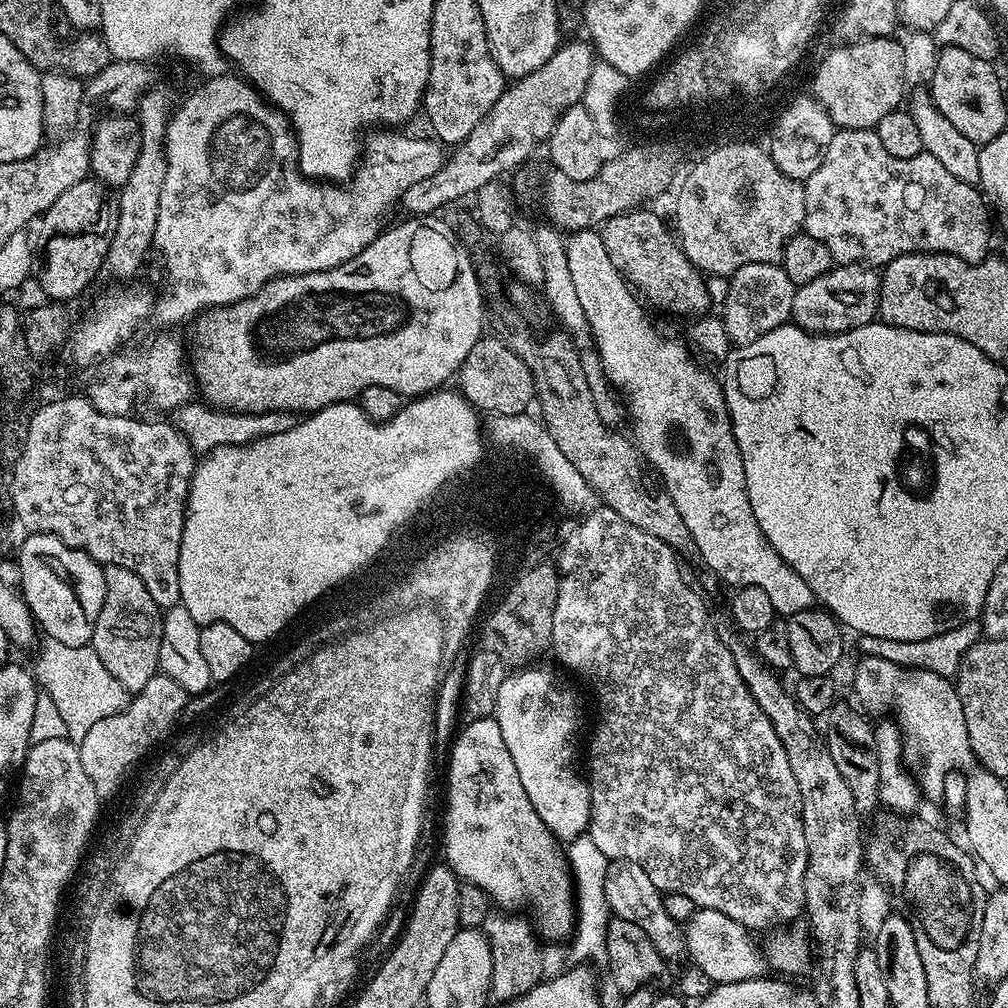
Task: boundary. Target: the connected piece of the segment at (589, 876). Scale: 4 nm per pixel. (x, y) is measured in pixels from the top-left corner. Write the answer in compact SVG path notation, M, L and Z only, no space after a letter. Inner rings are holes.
M588 835L578 836L569 843L566 850L569 869L574 881L574 907L576 909L576 923L570 946L570 956L574 962L588 960L590 962L607 961L606 938L608 924L612 919L609 904L606 902L605 880L606 870L610 863L608 856L599 850L594 840Z

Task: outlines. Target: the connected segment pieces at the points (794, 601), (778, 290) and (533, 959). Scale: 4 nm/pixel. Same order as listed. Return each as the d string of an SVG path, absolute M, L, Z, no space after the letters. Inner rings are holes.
M602 240L593 242L593 244L575 244L575 246L567 246L566 257L570 266L571 277L574 280L575 291L578 293L579 301L582 302L582 308L585 311L588 319L588 326L591 328L591 339L594 341L594 347L599 353L601 365L606 369L611 369L612 364L612 331L616 328L616 380L614 376L614 384L624 391L624 396L628 399L628 410L626 412L632 415L632 428L636 431L634 435L634 443L643 459L646 461L647 467L660 475L660 480L664 483L663 495L672 501L672 505L678 510L678 514L682 514L682 522L686 522L686 526L692 535L692 542L695 551L700 551L700 556L704 559L704 564L711 570L721 581L724 580L731 586L739 586L745 588L746 586L758 586L762 590L766 590L766 595L770 598L770 602L774 602L774 610L781 617L787 618L793 612L804 612L808 608L813 607L817 603L816 592L810 590L810 586L799 576L796 571L788 565L784 559L778 554L778 550L774 550L774 546L770 546L770 542L766 538L766 534L762 534L762 526L758 526L758 518L754 518L754 510L750 510L750 498L746 490L746 470L742 466L742 454L738 450L738 442L734 438L734 430L732 429L732 419L728 413L728 406L726 398L724 397L724 385L719 379L716 380L708 372L703 372L702 369L696 365L694 357L688 353L688 348L680 340L663 340L660 337L658 329L652 325L652 320L648 316L644 316L644 312L640 309L640 304L636 301L638 299L635 291L629 290L621 300L616 300L616 296L612 293L612 276L617 275L617 271L610 257L606 252L606 247Z
M780 264L742 266L727 284L728 293L724 296L722 319L733 345L749 344L762 338L762 334L770 334L770 330L789 323L797 285L790 282Z
M490 914L484 919L482 931L490 946L490 996L493 1001L517 1000L526 994L534 985L545 979L544 952L540 949L541 941L534 931L533 925L523 920L520 914ZM537 940L537 941L536 941ZM540 943L540 944L539 944Z

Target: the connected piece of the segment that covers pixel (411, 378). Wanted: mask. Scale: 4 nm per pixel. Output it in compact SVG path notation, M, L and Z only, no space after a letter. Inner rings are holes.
M422 216L419 218L404 218L401 224L396 224L393 228L385 227L380 235L374 238L374 242L370 242L370 246L366 246L366 250L362 250L362 254L358 254L354 258L350 258L350 262L342 262L338 266L334 266L325 272L307 272L306 274L298 274L297 276L278 276L274 280L268 281L266 286L262 286L260 291L254 296L248 296L245 300L239 300L233 304L221 304L204 310L199 313L196 324L196 340L200 345L197 346L196 354L196 368L194 364L194 380L198 385L198 392L202 397L205 405L211 406L213 409L227 409L233 412L293 412L295 414L311 414L320 411L321 408L330 406L331 404L342 404L345 402L352 402L359 397L362 390L366 390L370 386L386 386L390 390L394 390L401 398L419 398L427 393L435 392L448 379L455 377L460 370L460 363L466 358L466 354L470 354L470 350L474 350L476 343L480 341L482 333L486 328L486 309L484 306L484 293L480 290L480 283L476 277L476 265L472 263L472 253L463 243L457 242L451 235L450 237L444 233L444 224L440 218L433 218L432 216Z

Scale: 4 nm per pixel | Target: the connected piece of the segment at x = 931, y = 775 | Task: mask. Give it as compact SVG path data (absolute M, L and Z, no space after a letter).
M861 655L856 660L851 687L856 688L856 696L861 700L859 703L869 713L890 714L899 726L907 755L916 756L916 764L920 767L918 787L927 799L929 796L939 801L944 795L945 780L955 773L952 771L974 764L966 730L966 714L962 714L962 702L955 683L949 677L939 676L925 668L907 668L886 658Z

